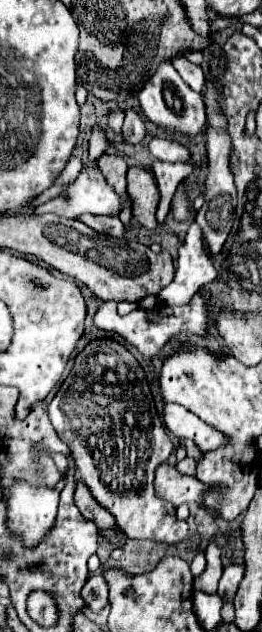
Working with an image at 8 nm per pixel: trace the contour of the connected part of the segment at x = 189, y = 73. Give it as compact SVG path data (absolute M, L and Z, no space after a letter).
M183 55L175 57L173 61L173 67L179 71L179 75L183 77L183 81L197 93L203 91L205 83L207 83L207 75L205 75L205 69L199 67L199 65L193 65L191 61L187 61Z

